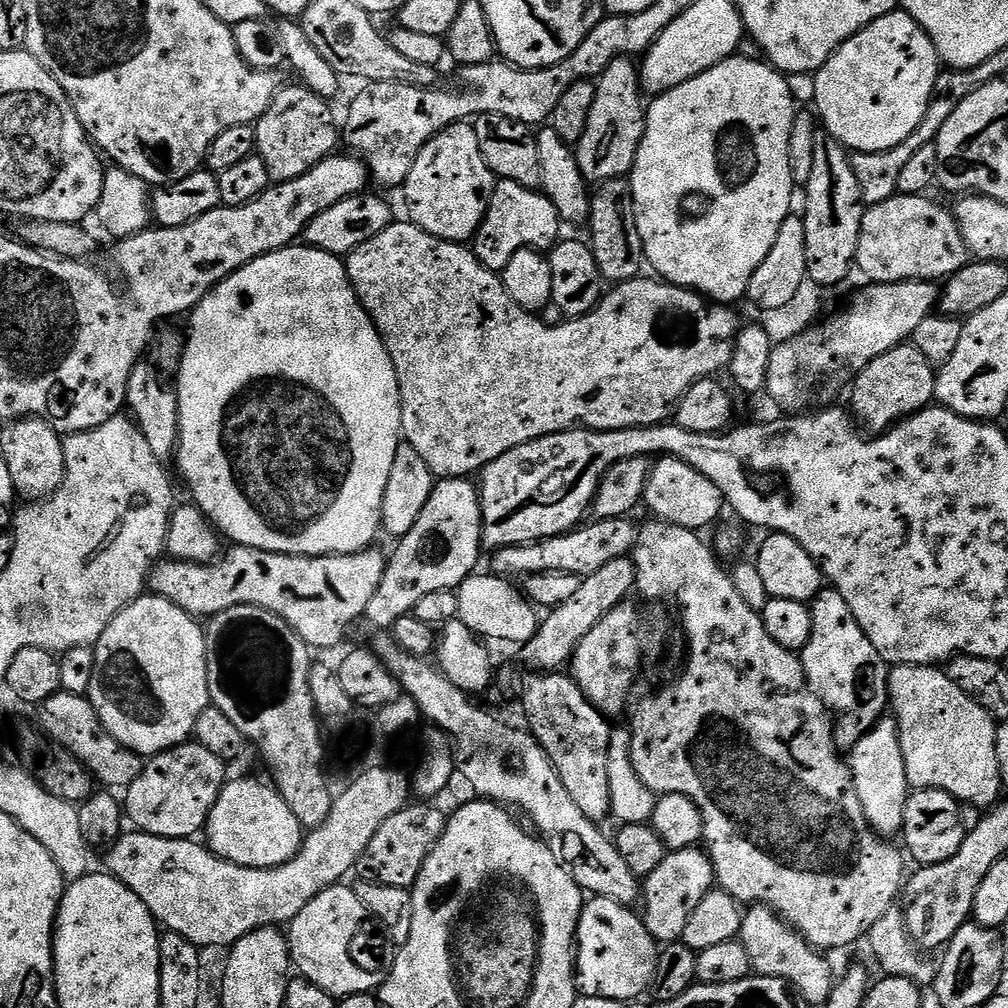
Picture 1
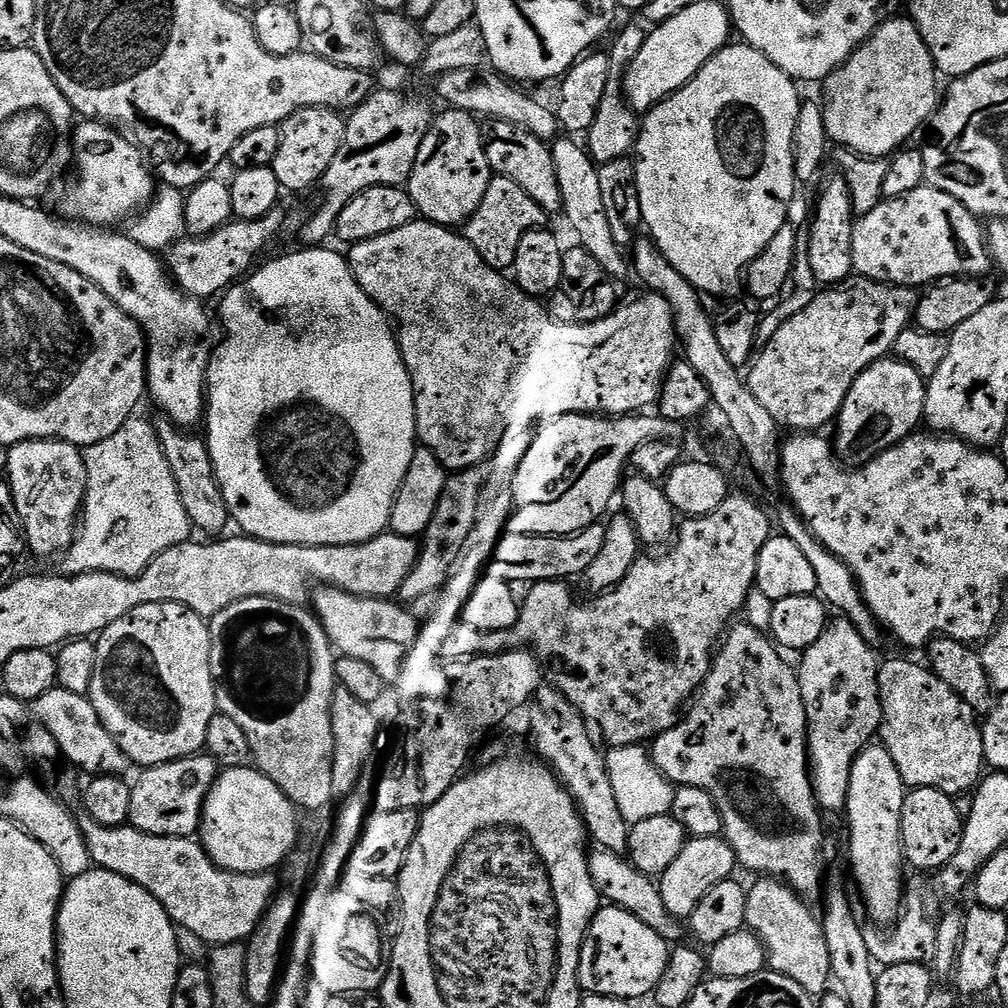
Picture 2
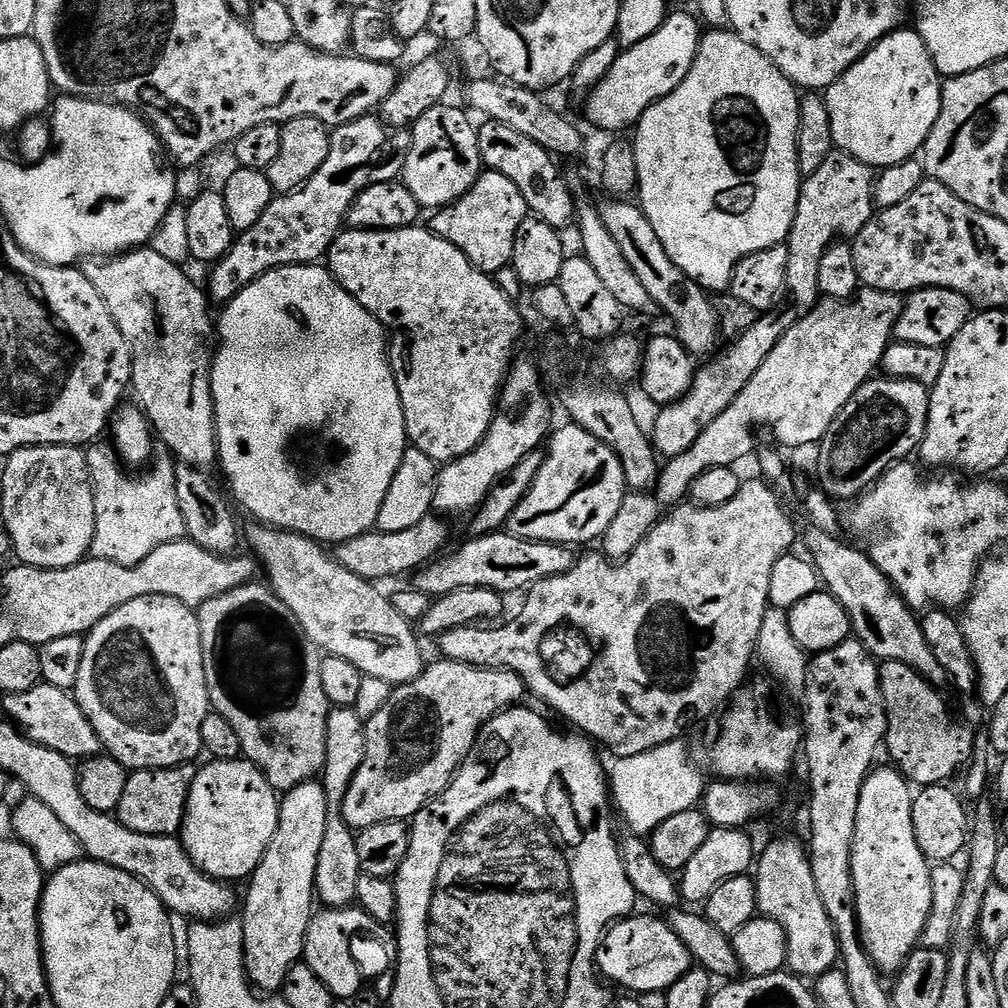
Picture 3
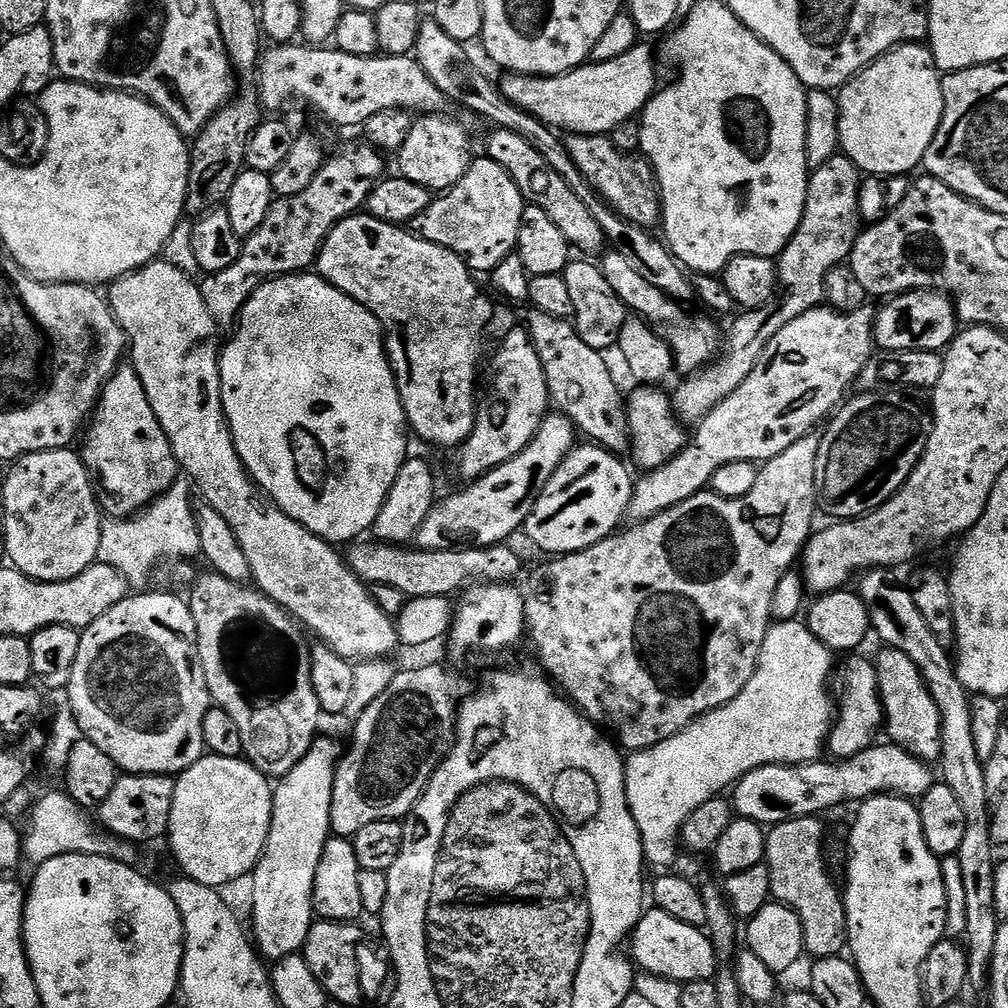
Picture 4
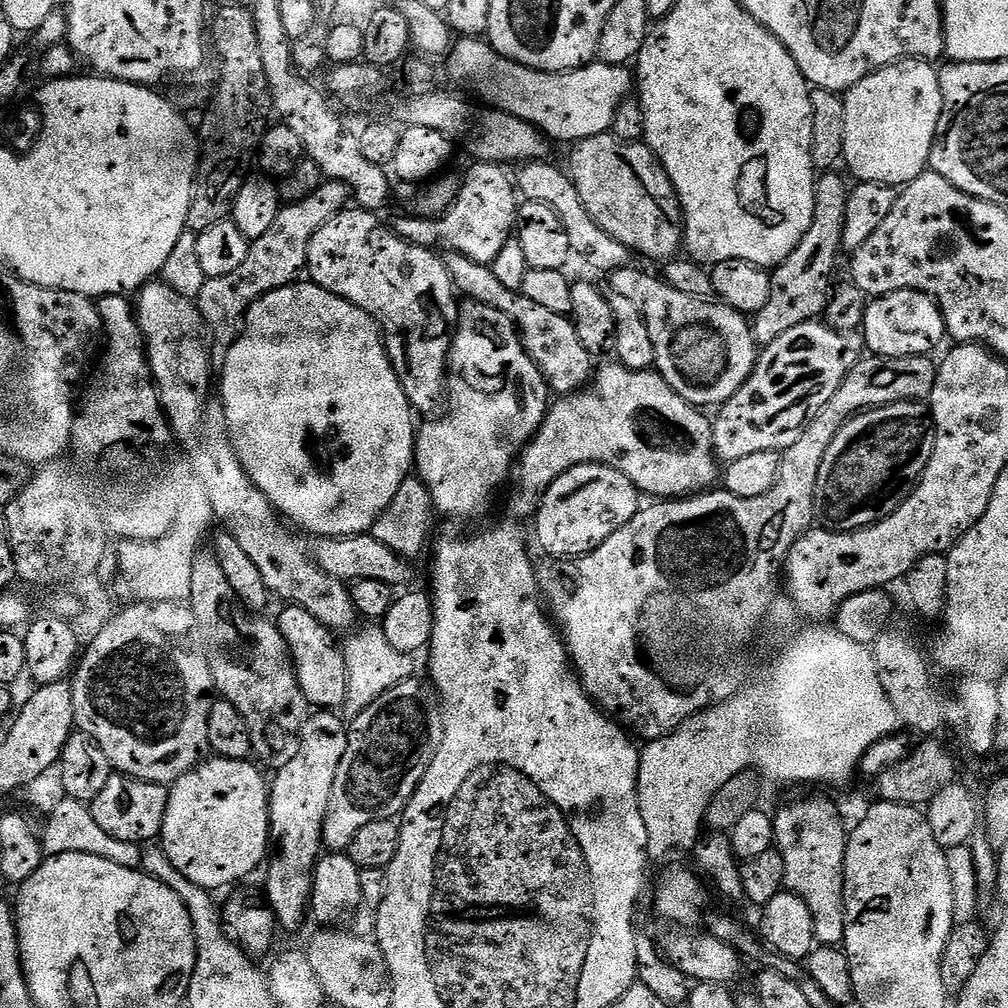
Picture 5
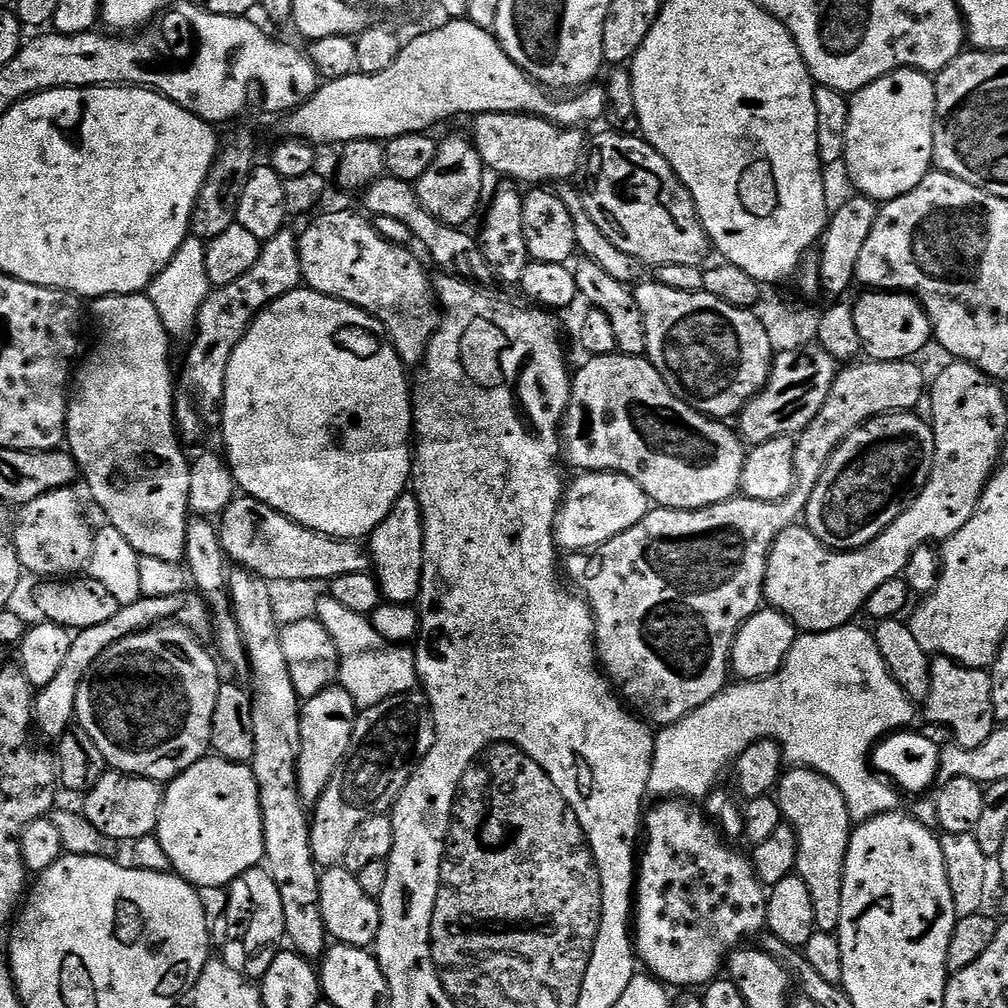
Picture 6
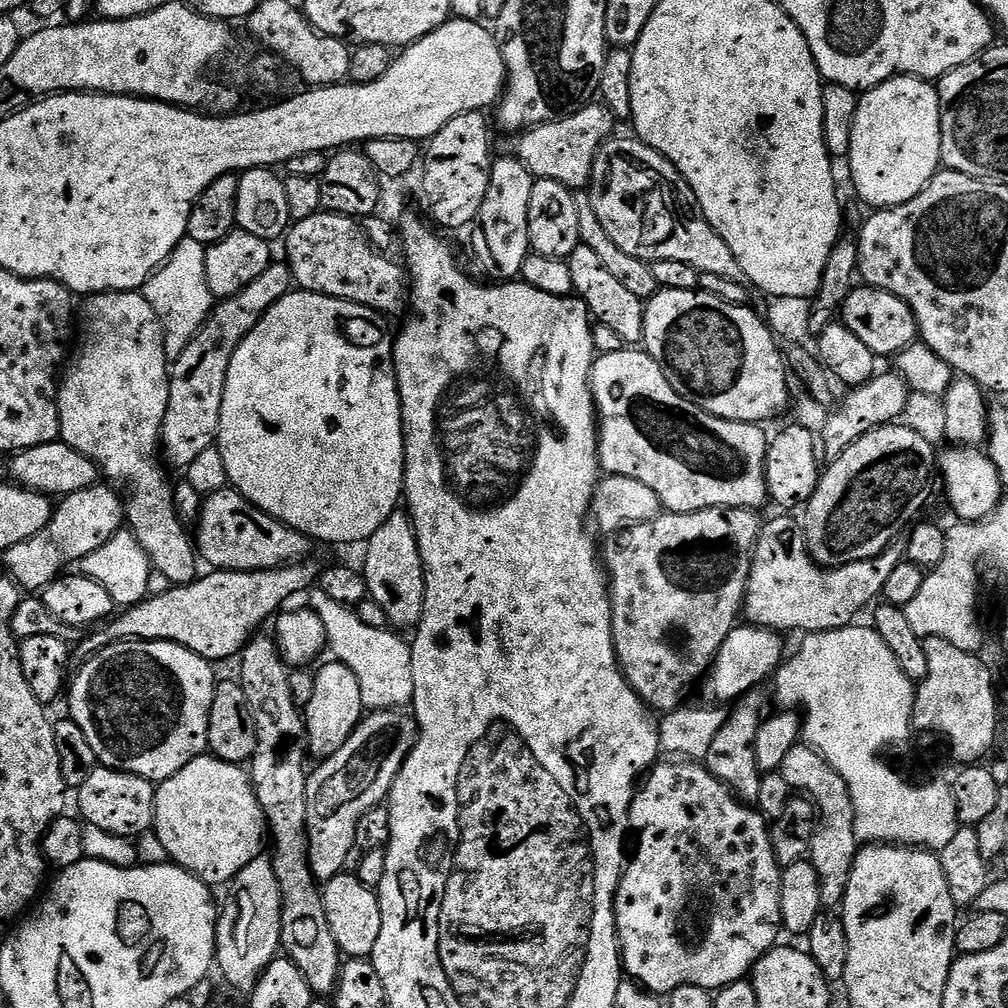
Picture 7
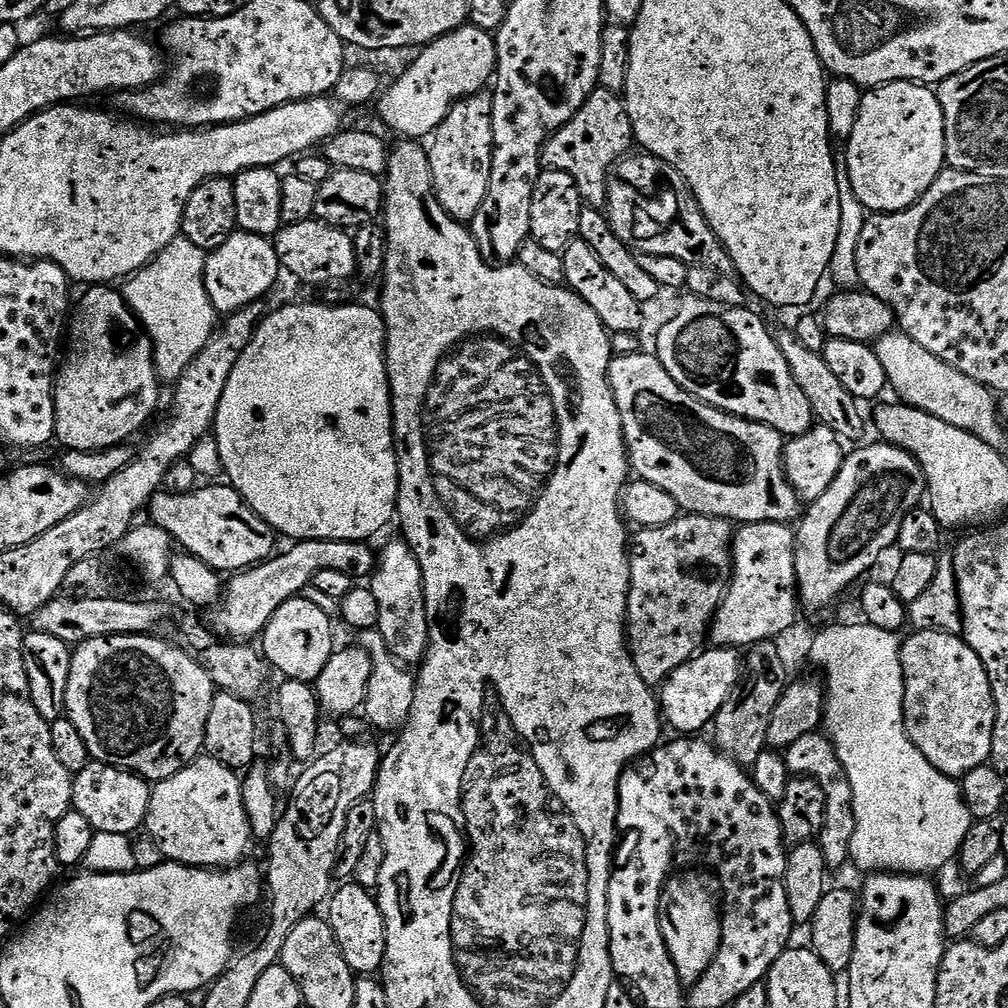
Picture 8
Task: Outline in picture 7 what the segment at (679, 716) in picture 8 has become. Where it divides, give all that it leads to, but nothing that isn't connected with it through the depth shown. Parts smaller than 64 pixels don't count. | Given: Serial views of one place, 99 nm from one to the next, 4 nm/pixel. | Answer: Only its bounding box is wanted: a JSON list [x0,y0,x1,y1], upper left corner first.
[702,626,786,706]

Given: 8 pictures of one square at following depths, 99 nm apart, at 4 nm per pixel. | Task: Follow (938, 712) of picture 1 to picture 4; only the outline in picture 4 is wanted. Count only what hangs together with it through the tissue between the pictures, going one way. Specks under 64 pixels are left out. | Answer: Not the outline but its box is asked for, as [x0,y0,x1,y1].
[874,647,942,761]

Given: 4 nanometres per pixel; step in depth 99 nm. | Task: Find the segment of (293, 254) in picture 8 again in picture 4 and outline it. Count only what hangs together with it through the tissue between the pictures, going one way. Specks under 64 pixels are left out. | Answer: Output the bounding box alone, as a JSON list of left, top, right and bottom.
[314,214,492,449]

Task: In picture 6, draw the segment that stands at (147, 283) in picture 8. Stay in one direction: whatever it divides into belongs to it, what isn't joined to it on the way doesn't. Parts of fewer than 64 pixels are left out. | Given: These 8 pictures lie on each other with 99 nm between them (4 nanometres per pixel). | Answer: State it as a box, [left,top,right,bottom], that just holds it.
[146,235,210,337]

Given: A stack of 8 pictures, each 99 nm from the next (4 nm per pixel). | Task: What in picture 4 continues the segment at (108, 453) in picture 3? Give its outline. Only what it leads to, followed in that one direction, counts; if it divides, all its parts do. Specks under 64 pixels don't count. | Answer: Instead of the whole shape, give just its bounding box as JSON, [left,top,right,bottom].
[97,478,200,590]

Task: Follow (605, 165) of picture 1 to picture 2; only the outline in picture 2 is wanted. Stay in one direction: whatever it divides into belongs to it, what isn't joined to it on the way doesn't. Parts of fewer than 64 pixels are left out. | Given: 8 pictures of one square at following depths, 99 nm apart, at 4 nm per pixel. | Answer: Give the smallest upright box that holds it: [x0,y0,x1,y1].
[586,24,646,165]

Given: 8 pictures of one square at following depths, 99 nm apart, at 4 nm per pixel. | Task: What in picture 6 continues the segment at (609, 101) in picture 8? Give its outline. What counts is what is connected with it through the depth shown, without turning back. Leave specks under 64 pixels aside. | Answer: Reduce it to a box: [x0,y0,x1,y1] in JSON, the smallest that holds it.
[470,112,586,186]

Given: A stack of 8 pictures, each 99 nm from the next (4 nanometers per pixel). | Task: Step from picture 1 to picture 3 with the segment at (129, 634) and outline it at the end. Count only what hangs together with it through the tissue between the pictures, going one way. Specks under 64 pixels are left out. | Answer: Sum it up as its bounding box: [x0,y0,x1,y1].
[74,596,210,772]

